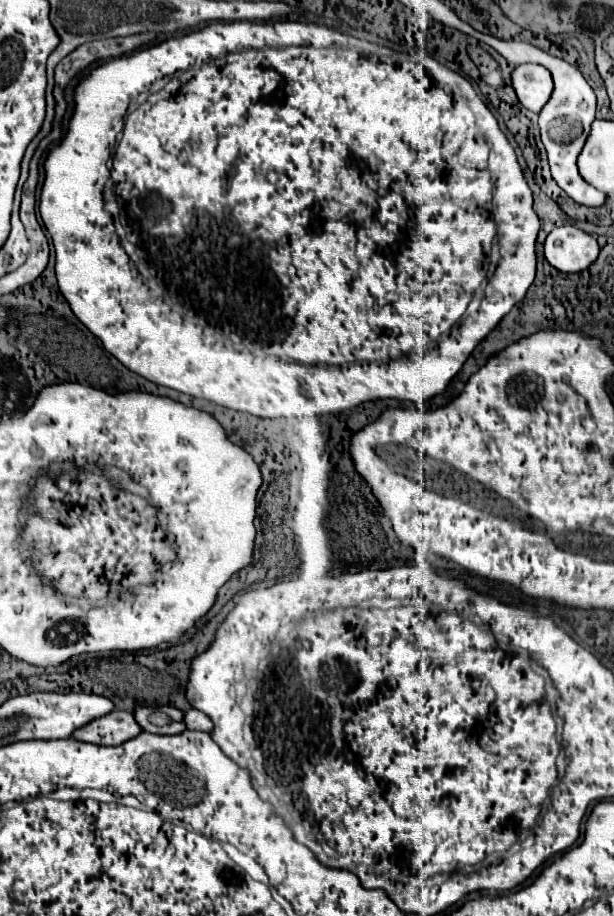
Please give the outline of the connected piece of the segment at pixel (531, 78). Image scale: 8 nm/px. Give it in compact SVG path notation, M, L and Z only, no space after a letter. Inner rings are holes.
M522 64L514 68L512 86L520 104L532 112L540 112L554 90L550 72L538 64Z

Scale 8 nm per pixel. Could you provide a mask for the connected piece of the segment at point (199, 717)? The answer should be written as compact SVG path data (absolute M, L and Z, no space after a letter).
M188 710L186 712L186 726L190 730L202 730L202 732L212 732L212 728L214 728L212 720L200 710Z

